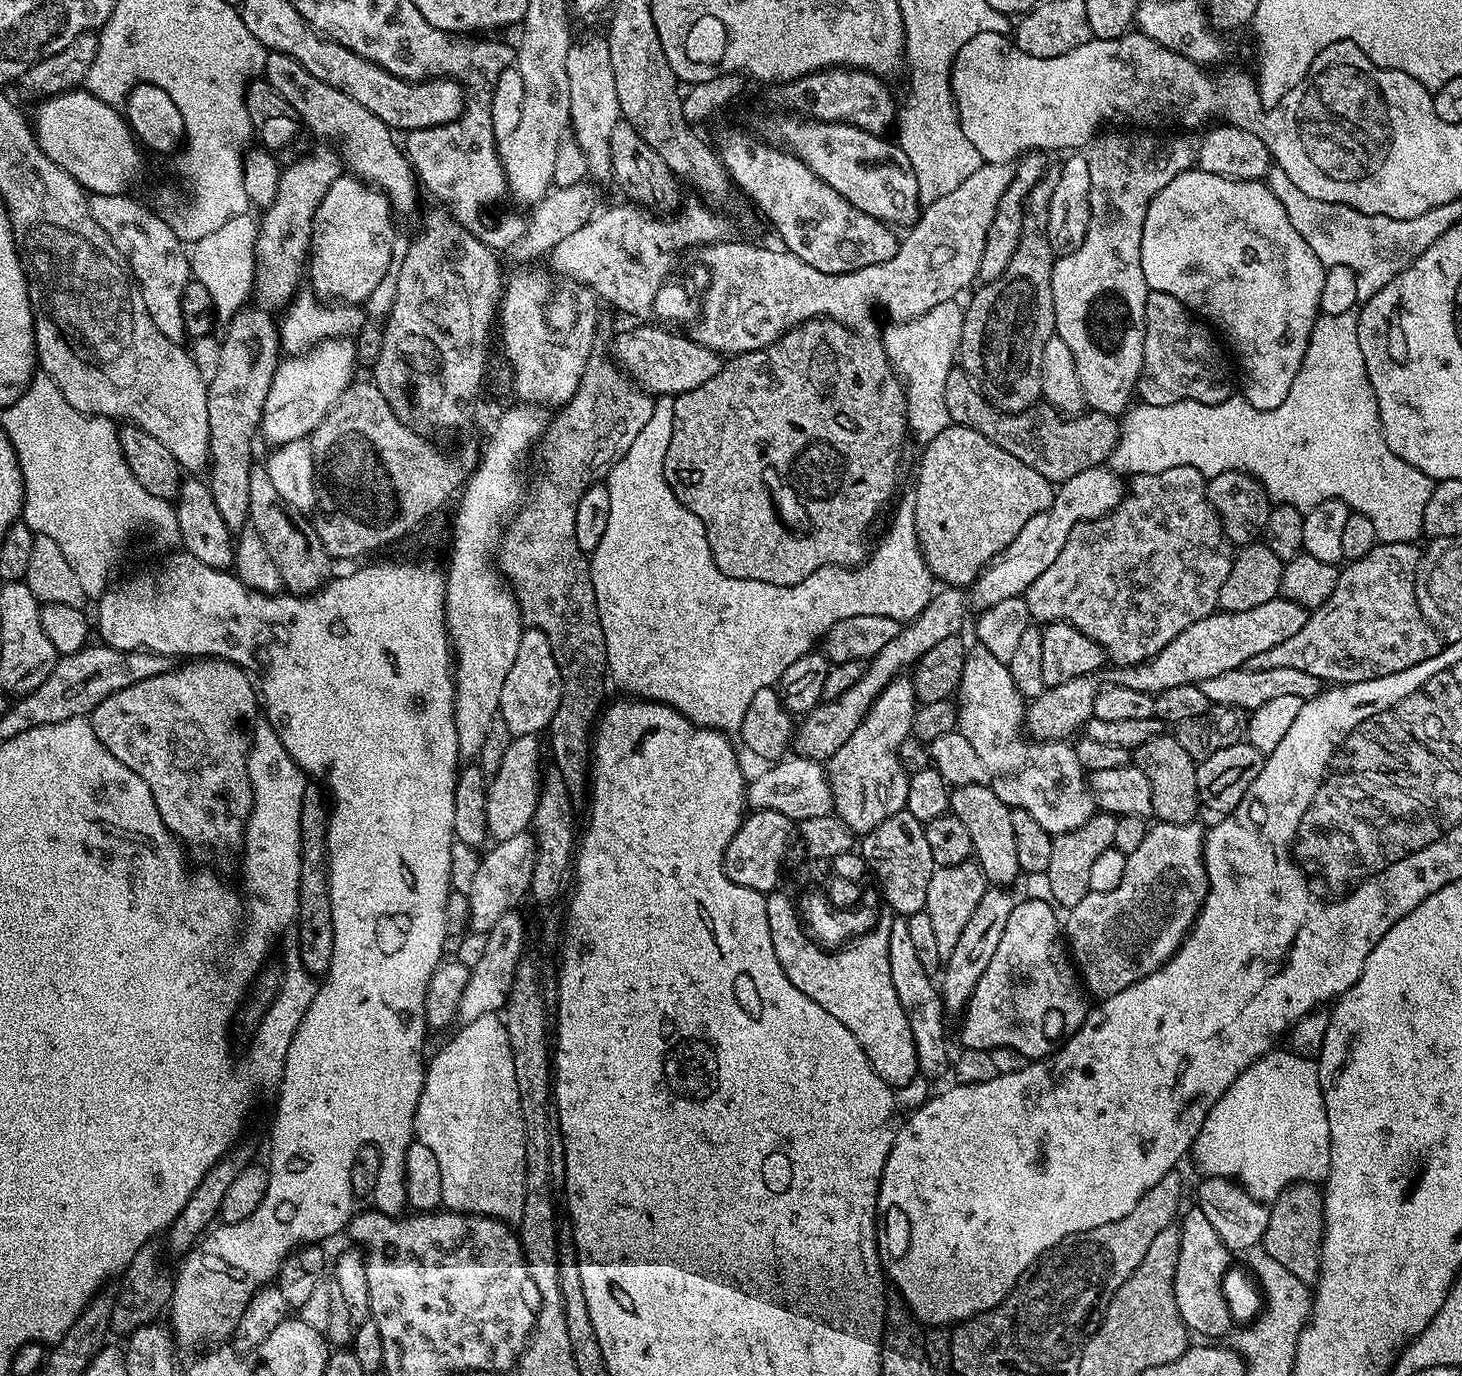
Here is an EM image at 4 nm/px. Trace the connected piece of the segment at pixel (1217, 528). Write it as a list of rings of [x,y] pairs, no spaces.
[[[1174,466],[1170,470],[1131,477],[1126,488],[1126,495],[1115,510],[1097,520],[1087,520],[1081,524],[1075,524],[1066,538],[1066,546],[1062,546],[1062,554],[1058,554],[1058,558],[1054,558],[1053,564],[1044,573],[1038,574],[1038,578],[1034,578],[1034,582],[1028,587],[1023,598],[1028,603],[1033,621],[1039,622],[1041,625],[1069,624],[1082,630],[1082,634],[1086,638],[1098,642],[1098,646],[1104,650],[1105,657],[1113,665],[1141,664],[1154,658],[1158,654],[1158,650],[1162,650],[1175,636],[1182,634],[1182,630],[1186,630],[1186,626],[1217,611],[1218,594],[1222,594],[1222,585],[1226,583],[1226,578],[1230,578],[1233,555],[1233,545],[1229,544],[1224,536],[1216,511],[1208,501],[1206,478],[1201,472],[1194,470],[1194,466]]]

